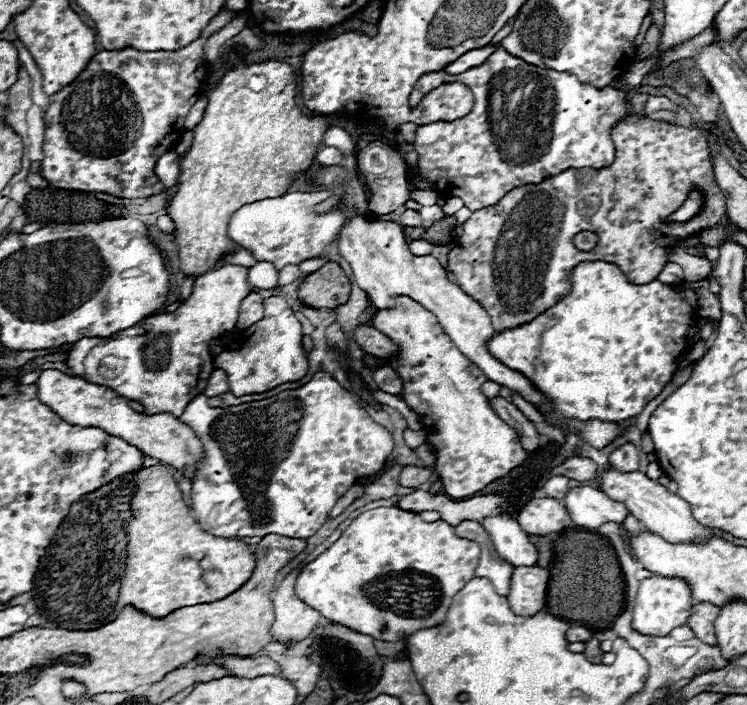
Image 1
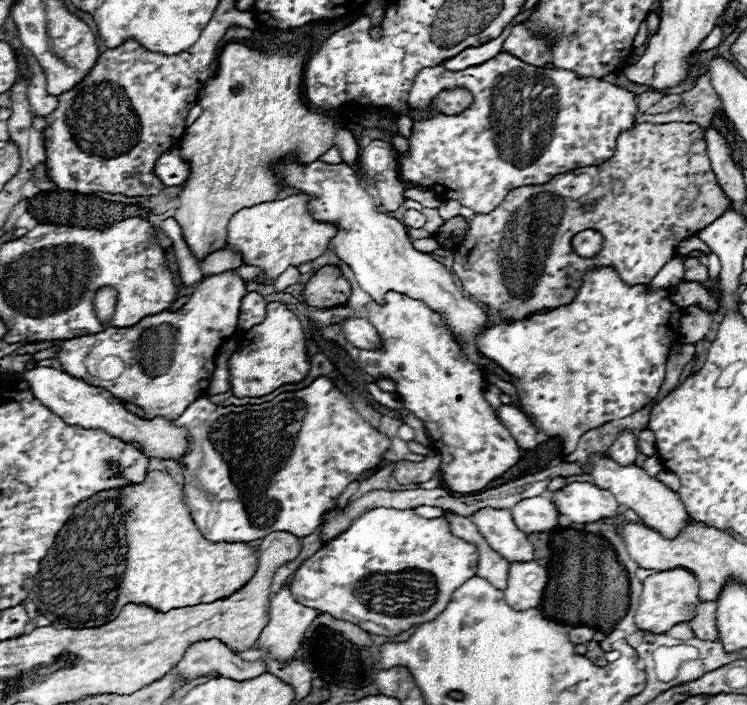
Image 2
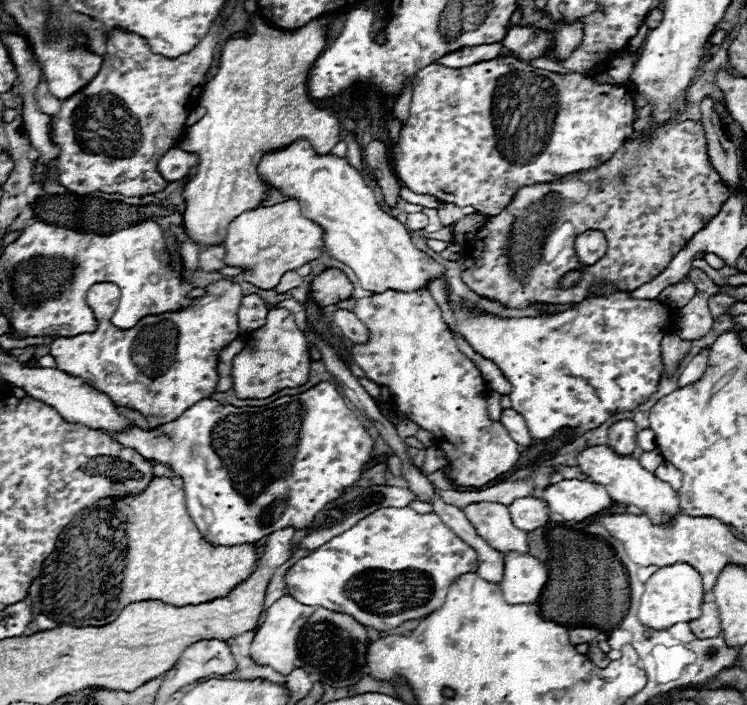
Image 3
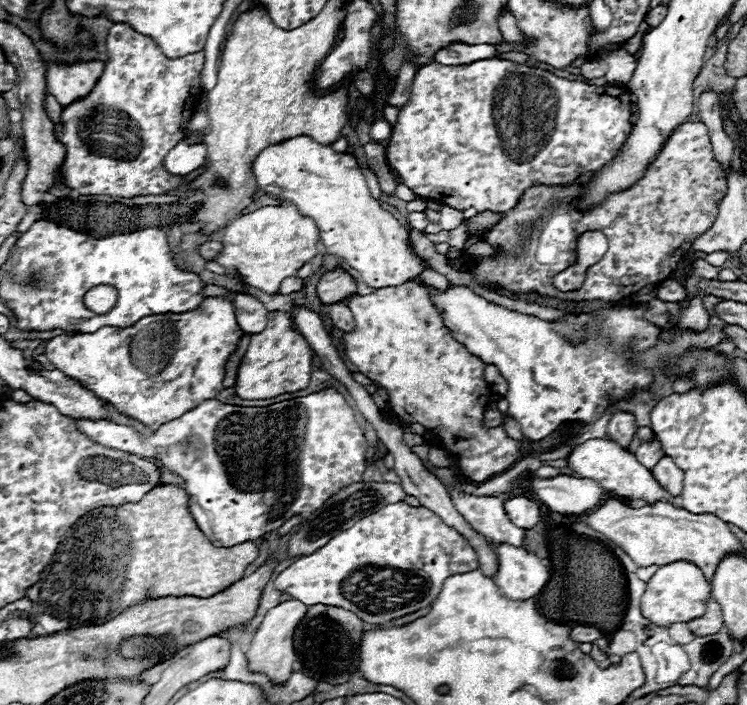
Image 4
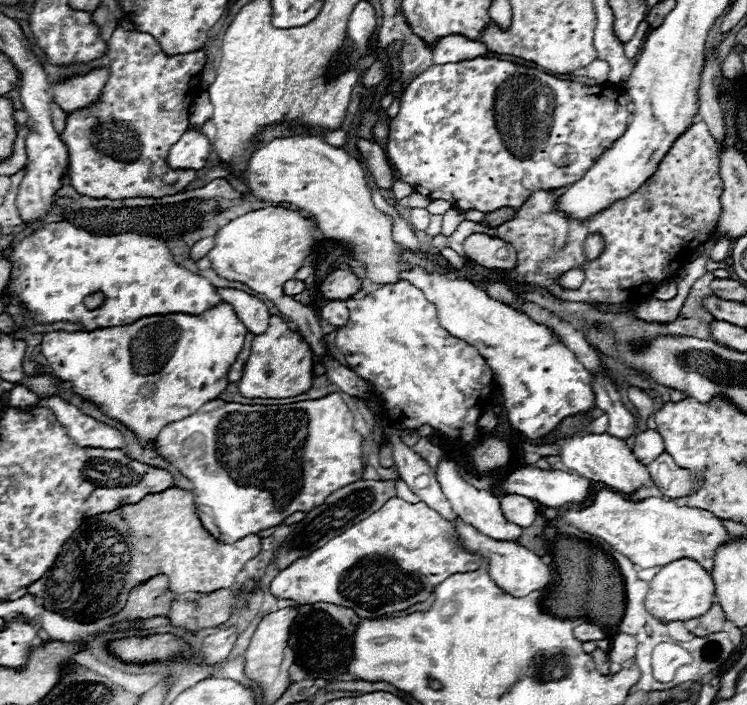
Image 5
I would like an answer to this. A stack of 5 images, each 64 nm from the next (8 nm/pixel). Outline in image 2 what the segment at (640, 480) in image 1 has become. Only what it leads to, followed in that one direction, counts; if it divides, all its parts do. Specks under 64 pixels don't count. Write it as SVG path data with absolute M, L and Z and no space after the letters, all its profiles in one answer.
M592 456L588 460L588 466L592 468L594 484L598 488L608 490L620 506L634 510L648 528L660 532L664 538L676 538L684 530L684 526L688 522L692 522L692 518L688 516L686 506L680 500L680 496L676 492L672 492L668 486L664 486L660 480L648 476L642 468L638 468L638 466L622 468L614 460L600 458L600 456Z

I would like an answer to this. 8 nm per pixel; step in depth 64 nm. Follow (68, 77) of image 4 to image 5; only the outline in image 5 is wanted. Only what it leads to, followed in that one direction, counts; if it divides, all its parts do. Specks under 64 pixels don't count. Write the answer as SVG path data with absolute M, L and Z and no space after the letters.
M92 68L88 74L74 74L72 78L62 78L52 82L54 102L68 114L70 110L78 110L94 102L102 86L106 84L108 70L106 68Z

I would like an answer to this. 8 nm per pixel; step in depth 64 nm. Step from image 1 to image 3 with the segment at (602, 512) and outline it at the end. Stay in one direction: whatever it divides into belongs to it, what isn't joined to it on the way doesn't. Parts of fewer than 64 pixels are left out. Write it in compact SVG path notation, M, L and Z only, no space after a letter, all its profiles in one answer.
M562 480L542 490L542 500L552 512L562 514L564 520L588 520L614 506L614 500L604 486L588 480Z

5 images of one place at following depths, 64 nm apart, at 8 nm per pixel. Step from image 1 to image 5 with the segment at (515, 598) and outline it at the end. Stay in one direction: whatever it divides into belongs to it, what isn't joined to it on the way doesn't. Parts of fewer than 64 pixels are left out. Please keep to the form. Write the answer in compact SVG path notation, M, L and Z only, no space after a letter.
M456 520L454 524L454 530L460 534L460 540L462 544L474 552L474 554L480 554L486 562L488 562L488 574L494 578L494 582L506 592L506 594L512 594L516 598L520 596L526 596L534 590L540 590L544 588L548 582L550 582L550 570L548 570L548 564L542 562L540 556L536 556L534 552L530 552L528 548L516 544L516 542L494 542L492 538L486 538L484 534L478 534L478 530L474 530L474 526L466 524L464 520Z

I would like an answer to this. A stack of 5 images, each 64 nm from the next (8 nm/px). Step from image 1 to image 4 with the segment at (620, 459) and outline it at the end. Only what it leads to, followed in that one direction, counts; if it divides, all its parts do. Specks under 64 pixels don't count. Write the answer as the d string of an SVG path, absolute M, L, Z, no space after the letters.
M616 412L608 422L608 438L626 450L630 450L630 442L634 438L636 430L638 430L638 426L636 426L634 416L626 414L626 412Z

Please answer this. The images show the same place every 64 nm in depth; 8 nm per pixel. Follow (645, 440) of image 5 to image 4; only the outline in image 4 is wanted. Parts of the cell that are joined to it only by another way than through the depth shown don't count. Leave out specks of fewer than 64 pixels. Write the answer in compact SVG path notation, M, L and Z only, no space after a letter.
M652 440L650 444L640 444L636 450L636 458L642 466L646 466L648 470L654 470L654 466L658 464L658 460L664 456L662 446L658 440Z

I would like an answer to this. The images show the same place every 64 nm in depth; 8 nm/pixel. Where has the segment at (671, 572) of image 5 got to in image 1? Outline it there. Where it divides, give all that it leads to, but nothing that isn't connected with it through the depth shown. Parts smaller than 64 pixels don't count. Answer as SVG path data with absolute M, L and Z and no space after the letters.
M652 576L640 582L634 612L632 612L632 628L644 636L666 636L676 626L682 626L690 618L692 610L692 594L686 582L680 578L660 578Z

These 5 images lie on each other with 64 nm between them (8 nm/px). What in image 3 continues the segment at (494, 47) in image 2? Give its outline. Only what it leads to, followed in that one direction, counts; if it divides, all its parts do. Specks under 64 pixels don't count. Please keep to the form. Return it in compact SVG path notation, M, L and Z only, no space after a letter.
M492 42L492 44L482 44L482 46L464 46L462 50L456 50L454 54L446 54L446 58L440 58L442 66L450 68L462 68L462 66L472 66L490 58L500 56L504 50L502 42Z

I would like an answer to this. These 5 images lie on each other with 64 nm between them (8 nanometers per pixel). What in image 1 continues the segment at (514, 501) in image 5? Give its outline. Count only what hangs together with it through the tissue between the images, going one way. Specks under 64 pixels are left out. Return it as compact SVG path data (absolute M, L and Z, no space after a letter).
M532 498L522 506L518 524L528 534L548 536L572 526L572 520L556 498Z

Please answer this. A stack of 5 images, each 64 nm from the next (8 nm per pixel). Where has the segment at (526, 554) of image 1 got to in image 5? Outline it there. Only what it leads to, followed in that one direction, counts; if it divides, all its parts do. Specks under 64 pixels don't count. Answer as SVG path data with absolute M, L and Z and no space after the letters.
M442 458L442 460L440 460L440 466L438 466L438 470L436 470L436 478L438 478L438 482L440 482L440 486L442 486L444 494L446 494L446 498L450 498L450 504L452 504L454 512L456 512L464 522L472 524L478 532L482 532L484 536L494 538L494 540L512 540L512 542L516 542L516 540L520 538L522 528L520 528L520 526L514 526L512 522L506 520L506 516L504 516L504 512L502 512L502 508L500 508L498 496L492 494L492 492L480 492L480 490L476 490L474 486L470 486L468 482L464 482L462 476L458 474L456 464L454 464L452 460L448 460L448 458Z

